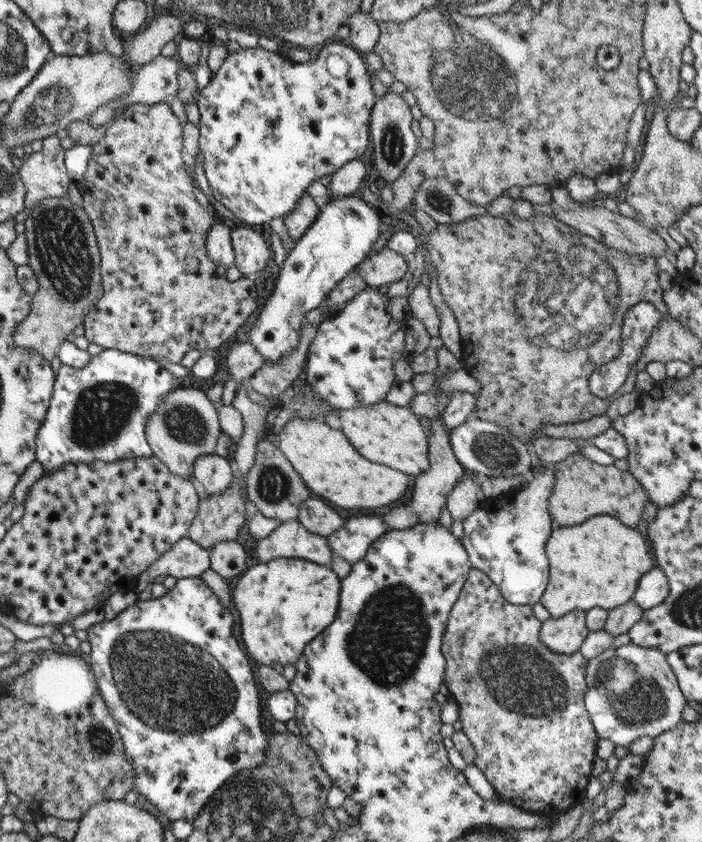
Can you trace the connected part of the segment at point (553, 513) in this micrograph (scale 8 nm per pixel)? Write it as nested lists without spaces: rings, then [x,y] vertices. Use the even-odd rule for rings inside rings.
[[[579,453],[565,456],[553,467],[553,487],[549,495],[548,510],[553,527],[571,527],[596,515],[608,515],[625,527],[636,528],[643,515],[644,504],[649,502],[647,493],[631,474],[583,458]]]

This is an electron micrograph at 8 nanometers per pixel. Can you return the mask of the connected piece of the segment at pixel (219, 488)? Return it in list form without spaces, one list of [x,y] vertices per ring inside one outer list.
[[[214,453],[201,455],[193,460],[192,476],[208,495],[223,494],[231,486],[233,467],[230,459]]]

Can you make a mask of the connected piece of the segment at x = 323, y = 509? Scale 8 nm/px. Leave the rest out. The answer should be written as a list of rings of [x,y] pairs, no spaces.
[[[314,495],[299,505],[297,521],[309,533],[325,538],[339,530],[345,522],[337,512]]]

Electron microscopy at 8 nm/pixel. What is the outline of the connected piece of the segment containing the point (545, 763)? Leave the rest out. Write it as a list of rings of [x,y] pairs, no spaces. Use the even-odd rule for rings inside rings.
[[[470,568],[465,583],[459,592],[458,598],[448,614],[446,629],[442,638],[440,651],[445,659],[443,683],[448,688],[449,696],[456,702],[458,720],[461,722],[461,731],[474,748],[473,764],[483,773],[487,782],[493,787],[494,794],[503,803],[519,807],[525,811],[537,814],[558,814],[574,804],[582,802],[585,796],[585,787],[591,776],[593,757],[596,756],[597,733],[591,726],[591,721],[584,707],[583,693],[586,689],[584,672],[586,658],[577,651],[573,654],[557,654],[549,650],[538,637],[540,621],[533,617],[529,605],[512,605],[505,602],[497,588],[490,582],[489,577],[476,568]]]

